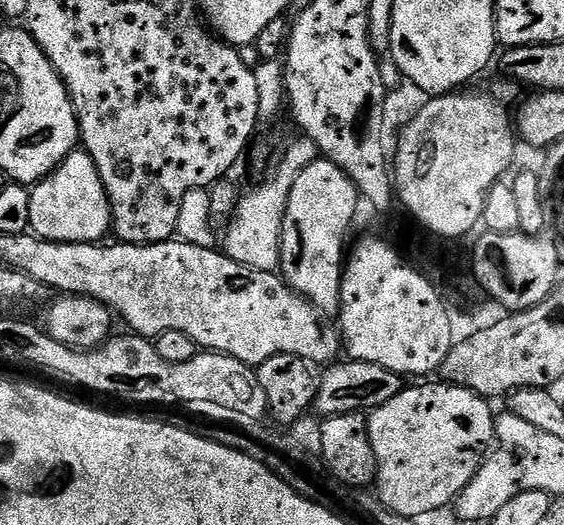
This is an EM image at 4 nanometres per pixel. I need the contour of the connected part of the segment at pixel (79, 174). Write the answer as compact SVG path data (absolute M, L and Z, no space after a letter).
M77 148L53 171L30 187L29 227L38 238L54 242L98 242L112 233L111 202L105 184L97 172L97 164L86 150Z

